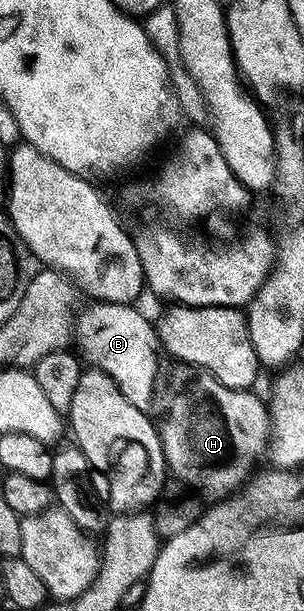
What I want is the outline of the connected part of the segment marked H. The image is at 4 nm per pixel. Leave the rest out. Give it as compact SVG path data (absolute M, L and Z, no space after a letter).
M197 371L196 377L181 392L172 396L164 421L158 424L158 433L167 471L176 480L181 480L185 489L208 502L227 500L234 492L248 483L248 477L257 471L268 447L270 421L265 401L247 388L222 386L209 372Z

